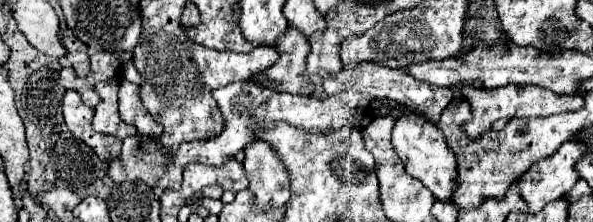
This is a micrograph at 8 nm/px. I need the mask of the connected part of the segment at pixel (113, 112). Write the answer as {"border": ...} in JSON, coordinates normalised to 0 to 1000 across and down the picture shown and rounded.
{"border":[[[206,347],[162,383],[162,410],[172,437],[172,464],[162,473],[162,518],[155,536],[155,572],[165,599],[189,608],[189,617],[199,617],[199,626],[212,626],[212,617],[233,608],[233,590],[229,590],[226,563],[209,554],[199,518],[199,401],[202,401],[202,374],[206,374]]]}

